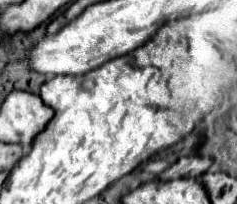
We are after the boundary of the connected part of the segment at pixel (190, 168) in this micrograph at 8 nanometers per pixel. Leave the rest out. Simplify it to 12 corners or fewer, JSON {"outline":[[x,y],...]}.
{"outline":[[181,157],[159,173],[161,181],[201,177],[209,157]]}

